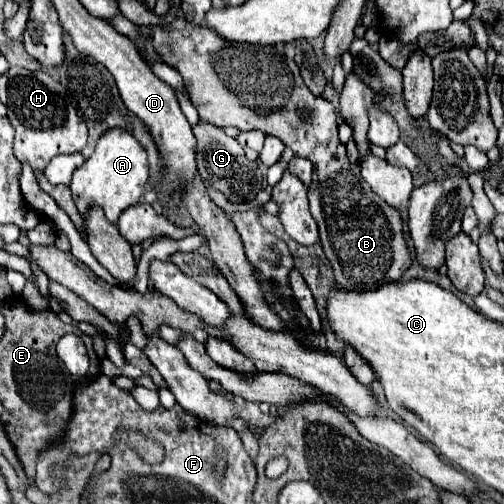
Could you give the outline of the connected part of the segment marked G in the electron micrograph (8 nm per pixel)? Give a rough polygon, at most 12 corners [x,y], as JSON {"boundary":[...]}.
{"boundary":[[219,126],[193,128],[201,180],[231,204],[255,200],[263,172]]}

